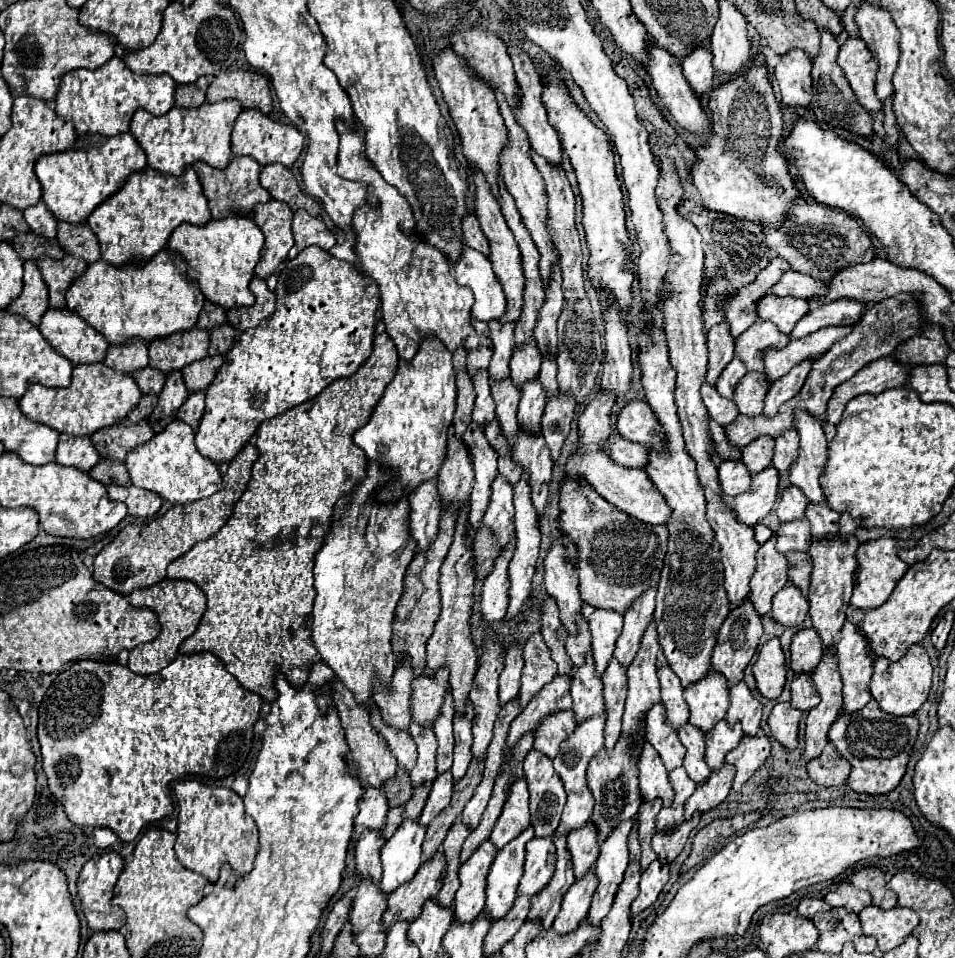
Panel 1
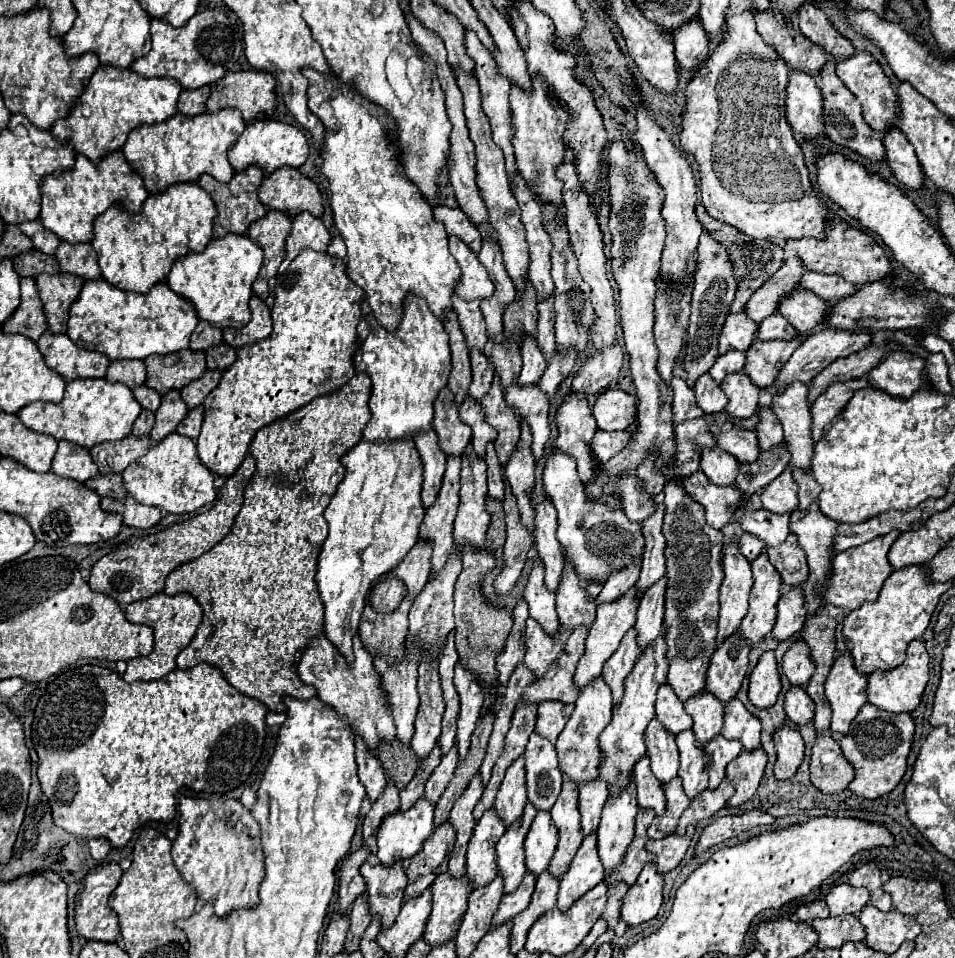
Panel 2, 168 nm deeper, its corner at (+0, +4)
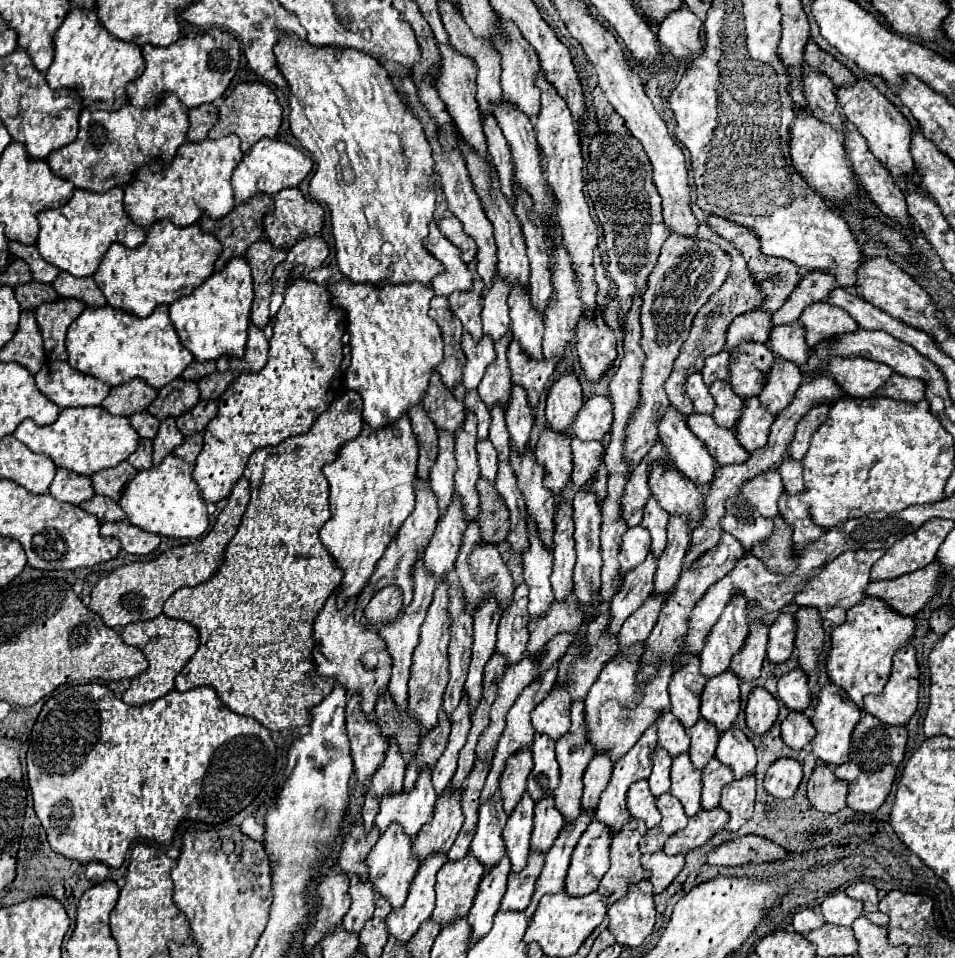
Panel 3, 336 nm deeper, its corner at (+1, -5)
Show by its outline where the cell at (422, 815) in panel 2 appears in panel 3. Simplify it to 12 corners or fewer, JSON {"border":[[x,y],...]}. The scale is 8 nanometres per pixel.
{"border":[[421,771],[411,793],[381,799],[379,835],[397,821],[409,839],[431,821],[435,789]]}

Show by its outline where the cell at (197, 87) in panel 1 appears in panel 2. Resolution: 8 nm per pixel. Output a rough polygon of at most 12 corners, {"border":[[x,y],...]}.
{"border":[[212,88],[182,90],[178,112],[198,116],[206,110]]}

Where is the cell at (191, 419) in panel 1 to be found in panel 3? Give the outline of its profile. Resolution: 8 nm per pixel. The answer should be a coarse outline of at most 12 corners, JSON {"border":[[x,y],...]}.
{"border":[[203,433],[185,437],[173,453],[193,463],[203,447]]}

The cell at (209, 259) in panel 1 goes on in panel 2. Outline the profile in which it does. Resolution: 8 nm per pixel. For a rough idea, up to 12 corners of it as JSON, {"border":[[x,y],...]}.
{"border":[[210,240],[166,282],[216,328],[244,328],[262,248]]}

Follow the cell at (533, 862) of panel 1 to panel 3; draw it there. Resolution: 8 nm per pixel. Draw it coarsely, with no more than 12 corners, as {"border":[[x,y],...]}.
{"border":[[553,797],[535,805],[531,851],[547,853],[563,817]]}

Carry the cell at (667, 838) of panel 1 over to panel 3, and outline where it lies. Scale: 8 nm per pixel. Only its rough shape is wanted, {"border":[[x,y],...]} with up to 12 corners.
{"border":[[663,851],[641,857],[653,893],[667,889],[685,865],[685,853]]}

